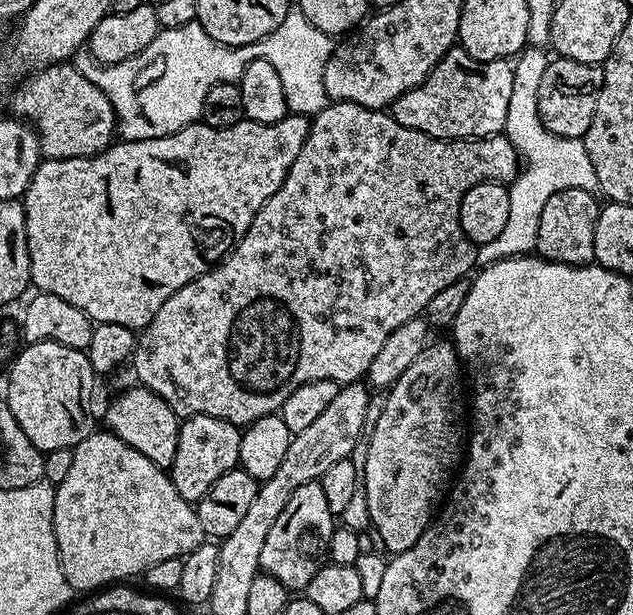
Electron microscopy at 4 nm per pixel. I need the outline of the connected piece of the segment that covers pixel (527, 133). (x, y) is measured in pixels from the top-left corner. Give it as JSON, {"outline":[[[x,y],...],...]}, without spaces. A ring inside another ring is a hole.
{"outline":[[[527,46],[518,53],[512,64],[512,98],[508,101],[504,134],[524,161],[524,167],[509,185],[508,222],[504,225],[503,232],[494,241],[477,249],[477,259],[483,265],[507,260],[509,256],[525,256],[535,251],[540,210],[544,210],[544,202],[548,202],[552,194],[569,188],[598,192],[596,170],[592,170],[592,158],[588,158],[585,139],[560,138],[544,130],[538,117],[536,98],[540,94],[540,78],[544,78],[544,70],[548,63],[546,54],[543,49]]]}

